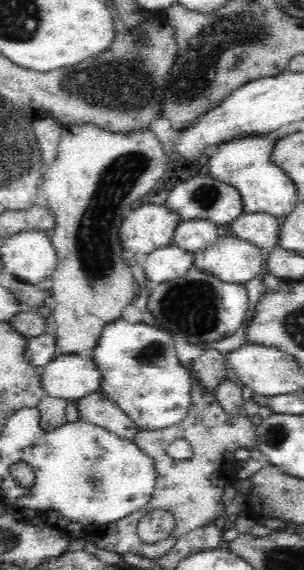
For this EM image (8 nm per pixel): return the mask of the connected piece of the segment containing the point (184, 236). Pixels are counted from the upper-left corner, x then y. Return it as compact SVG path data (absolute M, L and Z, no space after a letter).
M207 219L182 220L177 226L173 245L185 251L195 252L207 249L219 239L217 224Z

